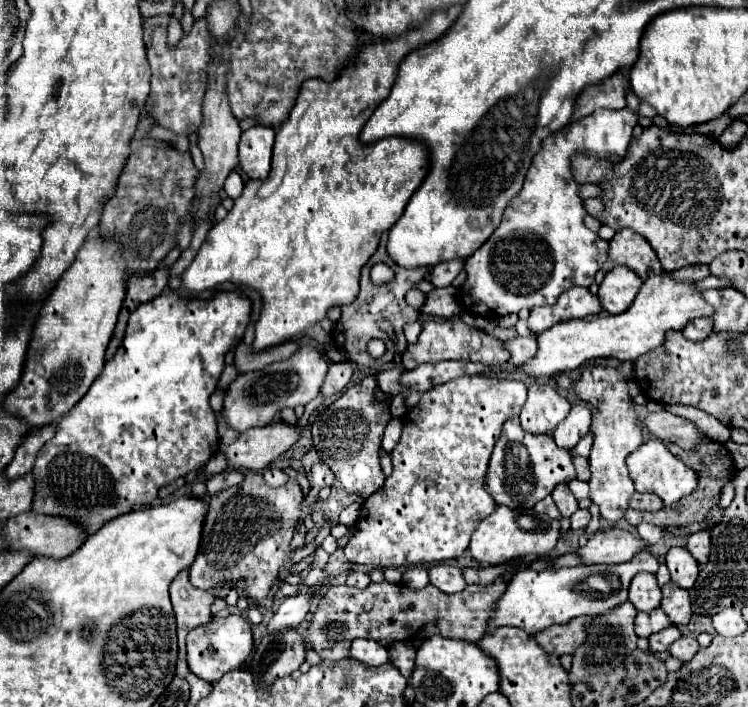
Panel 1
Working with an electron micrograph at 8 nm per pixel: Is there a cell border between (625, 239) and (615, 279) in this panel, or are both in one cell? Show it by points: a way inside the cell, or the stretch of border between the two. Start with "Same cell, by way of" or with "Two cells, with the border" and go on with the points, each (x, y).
Two cells, with the border (606, 273), (610, 272), (610, 270), (613, 270), (614, 268), (625, 266), (630, 268), (630, 270), (633, 270), (643, 281)

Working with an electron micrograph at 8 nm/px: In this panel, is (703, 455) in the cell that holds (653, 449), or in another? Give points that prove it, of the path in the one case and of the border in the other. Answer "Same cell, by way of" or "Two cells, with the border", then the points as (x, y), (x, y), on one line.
Two cells, with the border (698, 483), (699, 476), (697, 472), (693, 471), (693, 468), (690, 468), (687, 464), (684, 464), (680, 458), (674, 456), (665, 445), (666, 442)

